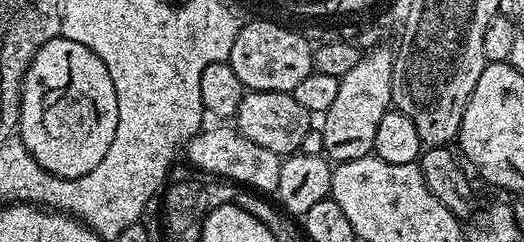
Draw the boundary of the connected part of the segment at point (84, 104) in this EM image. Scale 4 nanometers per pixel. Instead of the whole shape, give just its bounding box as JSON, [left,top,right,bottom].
[17,37,117,177]

